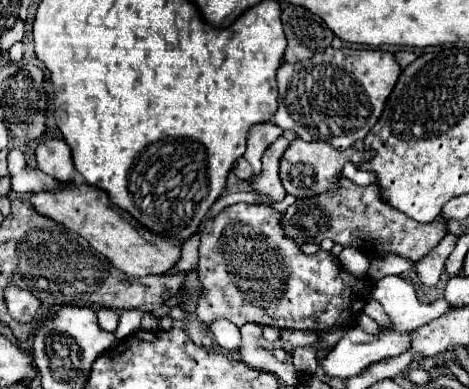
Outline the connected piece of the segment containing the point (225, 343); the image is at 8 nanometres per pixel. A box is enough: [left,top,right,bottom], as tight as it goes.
[205,319,241,355]

